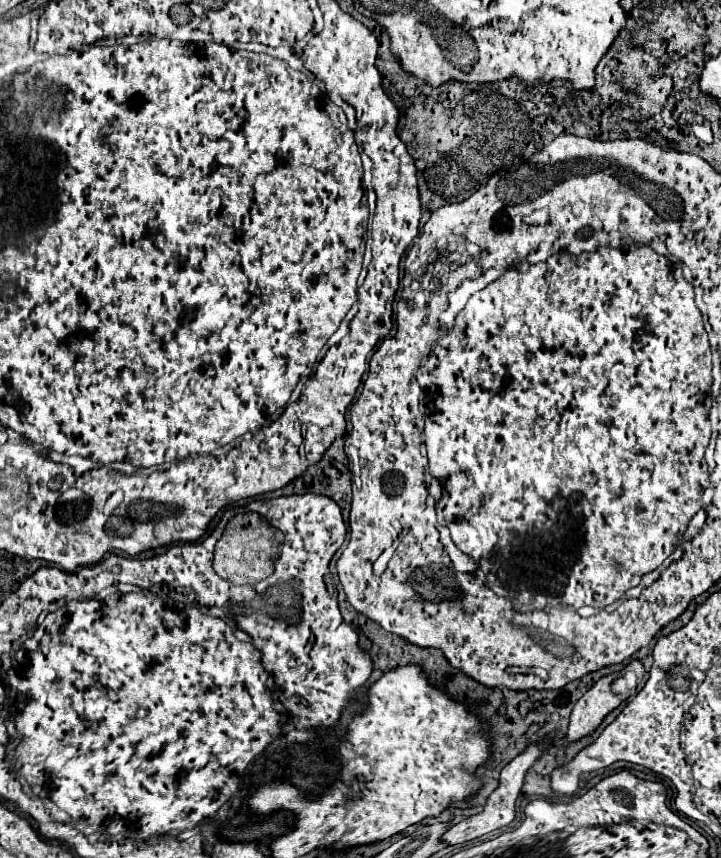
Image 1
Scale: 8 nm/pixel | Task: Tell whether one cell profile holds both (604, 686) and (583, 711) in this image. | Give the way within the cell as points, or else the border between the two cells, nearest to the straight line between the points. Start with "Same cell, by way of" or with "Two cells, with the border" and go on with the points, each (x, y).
Same cell, by way of (594, 692), (587, 710)

